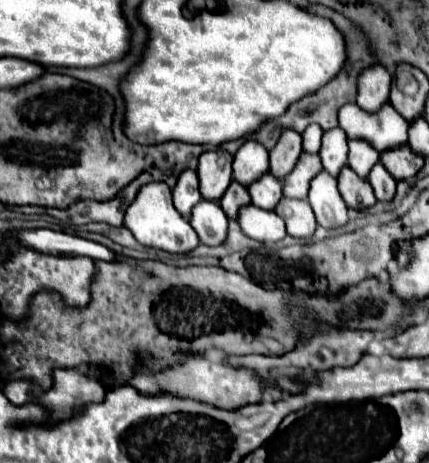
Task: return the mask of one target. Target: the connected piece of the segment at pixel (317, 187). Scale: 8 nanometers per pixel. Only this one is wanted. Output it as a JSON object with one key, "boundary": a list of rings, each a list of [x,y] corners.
{"boundary":[[[321,171],[311,181],[309,203],[313,207],[317,223],[325,229],[339,229],[349,221],[349,209],[337,191],[337,179],[327,171]]]}

